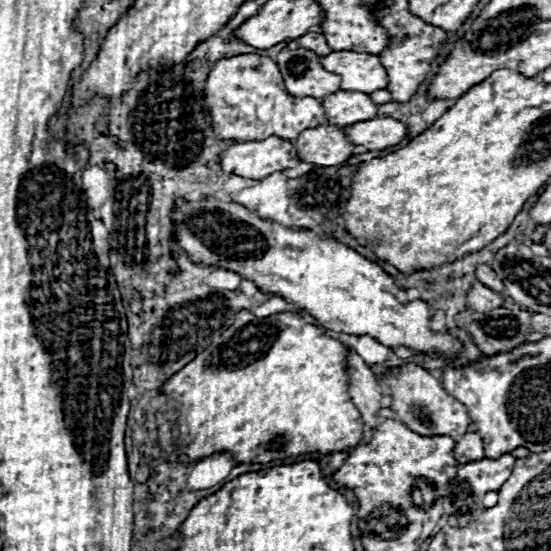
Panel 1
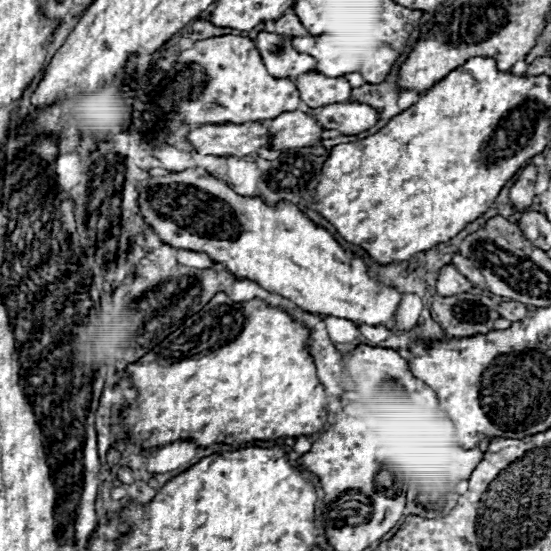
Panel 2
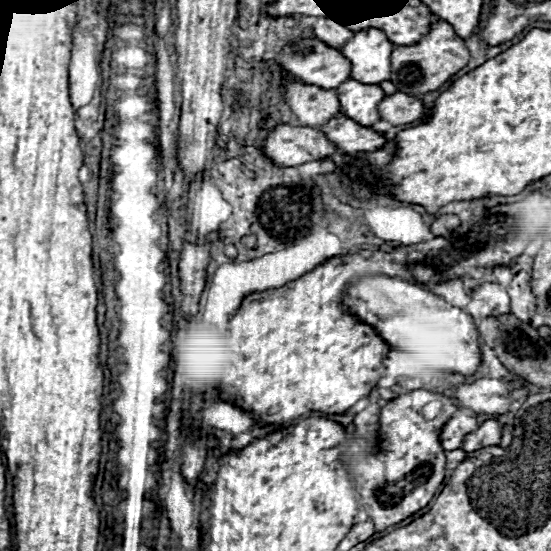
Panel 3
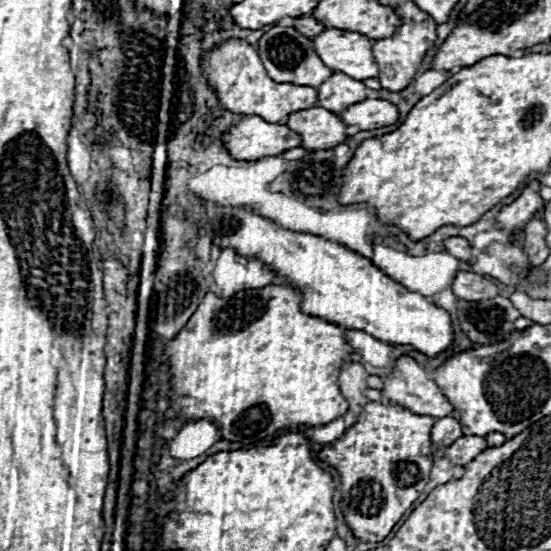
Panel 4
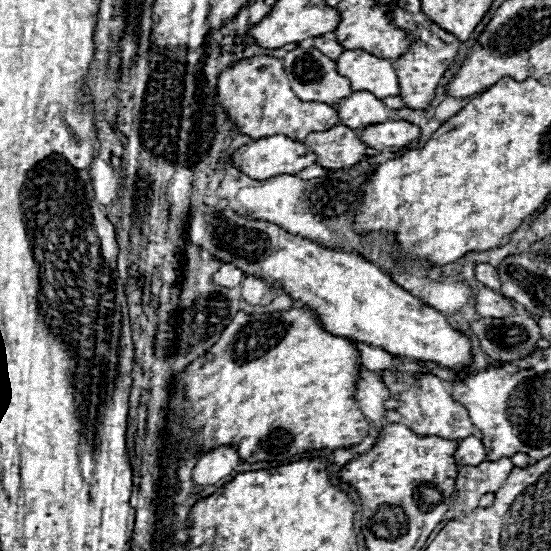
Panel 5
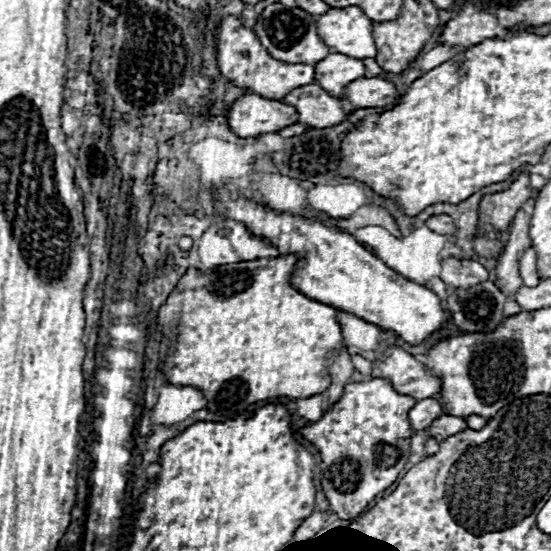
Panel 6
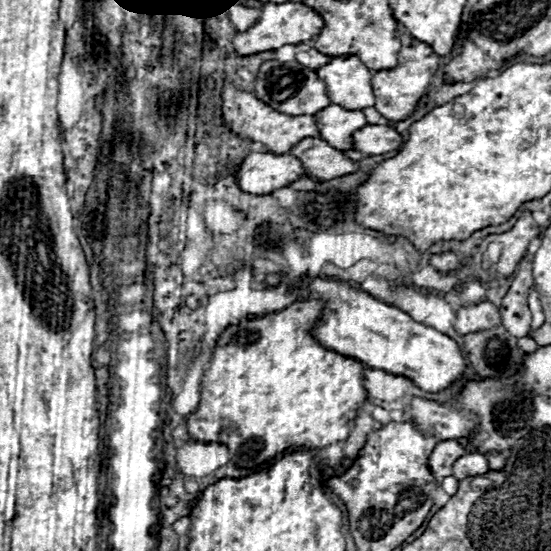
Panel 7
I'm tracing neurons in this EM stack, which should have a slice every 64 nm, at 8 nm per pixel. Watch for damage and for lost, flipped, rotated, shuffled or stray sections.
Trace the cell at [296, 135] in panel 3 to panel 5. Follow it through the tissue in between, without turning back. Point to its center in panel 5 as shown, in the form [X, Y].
[262, 159]

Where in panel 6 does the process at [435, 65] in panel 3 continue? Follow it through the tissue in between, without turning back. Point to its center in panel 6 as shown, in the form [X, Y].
[399, 42]

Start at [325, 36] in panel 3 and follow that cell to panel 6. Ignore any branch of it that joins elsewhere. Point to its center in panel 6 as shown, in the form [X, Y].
[312, 4]

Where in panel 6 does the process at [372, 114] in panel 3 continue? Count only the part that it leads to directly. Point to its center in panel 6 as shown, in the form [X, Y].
[333, 74]

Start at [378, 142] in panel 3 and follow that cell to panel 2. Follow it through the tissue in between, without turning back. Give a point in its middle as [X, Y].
[294, 130]

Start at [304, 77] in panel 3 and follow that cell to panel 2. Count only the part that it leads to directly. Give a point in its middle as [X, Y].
[282, 62]

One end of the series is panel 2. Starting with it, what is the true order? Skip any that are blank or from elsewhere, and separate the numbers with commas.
2, 1, 5, 4, 6, 7, 3

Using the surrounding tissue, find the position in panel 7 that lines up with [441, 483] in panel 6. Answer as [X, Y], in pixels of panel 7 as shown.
[464, 525]

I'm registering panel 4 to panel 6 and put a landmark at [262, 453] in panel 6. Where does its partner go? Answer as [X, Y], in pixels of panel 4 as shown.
[287, 478]

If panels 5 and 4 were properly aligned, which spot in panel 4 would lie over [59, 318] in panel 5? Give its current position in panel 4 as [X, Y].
[32, 297]

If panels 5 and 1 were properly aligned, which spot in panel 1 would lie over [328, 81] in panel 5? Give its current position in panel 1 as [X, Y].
[321, 79]

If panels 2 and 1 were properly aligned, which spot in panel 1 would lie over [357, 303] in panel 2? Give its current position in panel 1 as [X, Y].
[382, 320]

